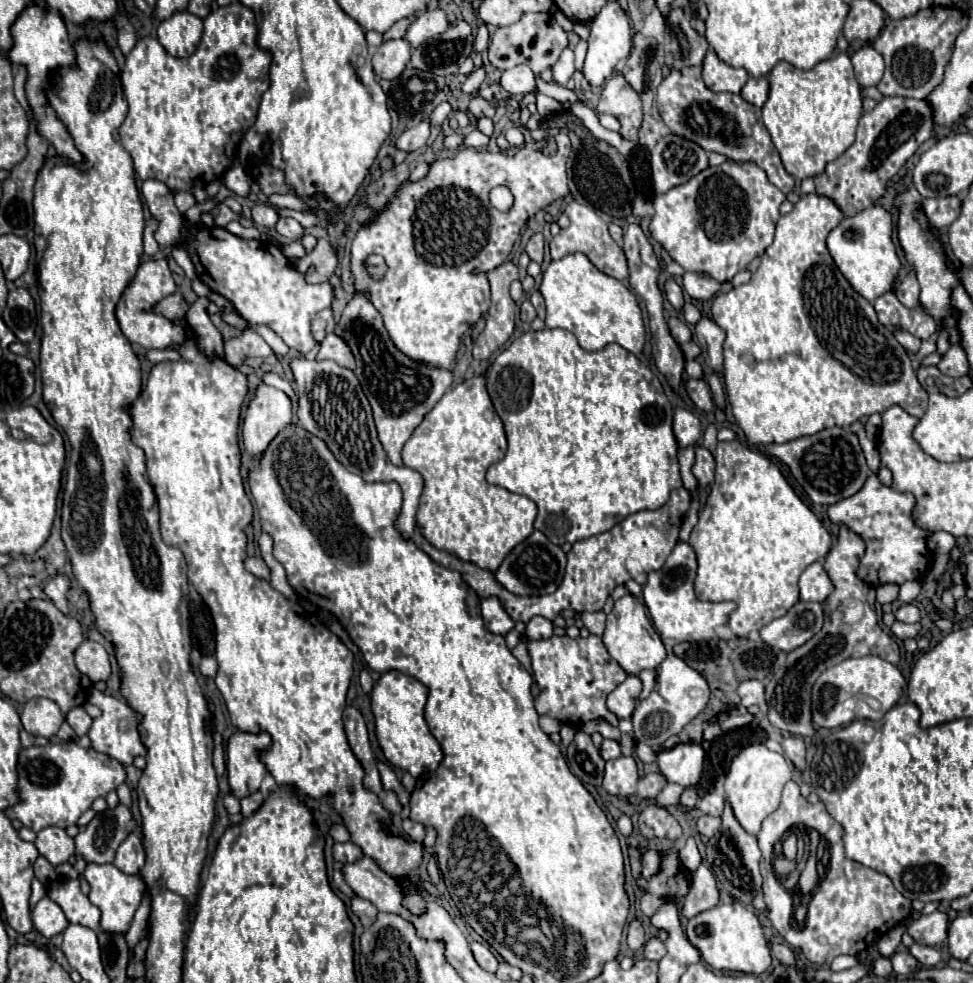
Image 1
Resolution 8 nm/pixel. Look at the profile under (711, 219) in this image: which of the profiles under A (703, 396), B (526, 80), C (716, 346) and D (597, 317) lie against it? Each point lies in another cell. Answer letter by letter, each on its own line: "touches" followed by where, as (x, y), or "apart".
A: apart
B: apart
C: apart
D: apart

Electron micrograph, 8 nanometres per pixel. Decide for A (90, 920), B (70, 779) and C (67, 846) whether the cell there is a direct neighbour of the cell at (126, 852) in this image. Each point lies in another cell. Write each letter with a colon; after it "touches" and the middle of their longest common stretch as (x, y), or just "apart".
A: apart
B: apart
C: apart

